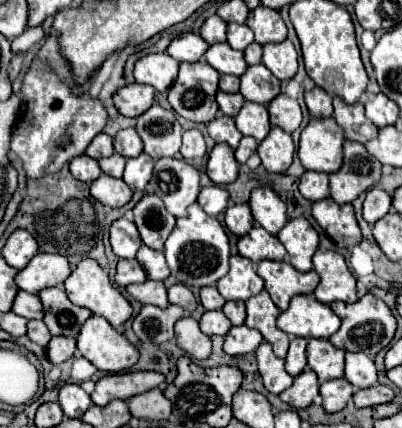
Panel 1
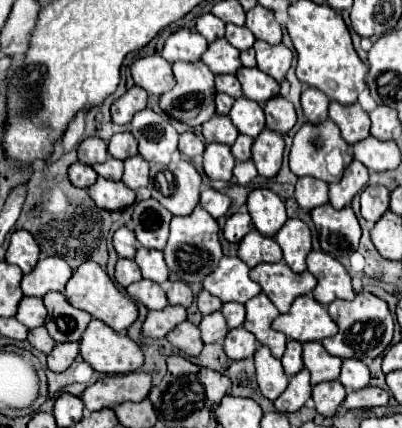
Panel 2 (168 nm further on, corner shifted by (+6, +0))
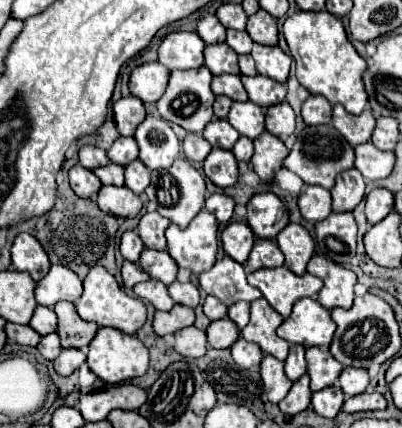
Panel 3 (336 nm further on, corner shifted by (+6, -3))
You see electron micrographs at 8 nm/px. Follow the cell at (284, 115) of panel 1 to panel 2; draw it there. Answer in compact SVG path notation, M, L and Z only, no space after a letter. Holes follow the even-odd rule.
M277 95L273 99L269 99L265 105L263 105L263 111L265 111L265 119L267 119L267 127L271 131L277 131L277 133L287 133L289 129L293 129L297 117L295 117L295 107L289 99Z

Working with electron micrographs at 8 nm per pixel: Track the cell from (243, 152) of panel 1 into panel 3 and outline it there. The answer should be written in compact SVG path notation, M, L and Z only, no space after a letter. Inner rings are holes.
M239 136L237 144L233 146L233 154L237 156L237 160L249 162L251 156L253 156L253 142L249 138L245 138L245 136Z

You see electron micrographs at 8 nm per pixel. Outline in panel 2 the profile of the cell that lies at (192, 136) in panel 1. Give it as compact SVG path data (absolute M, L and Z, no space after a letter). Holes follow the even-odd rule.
M187 131L179 137L179 151L187 159L193 159L195 155L201 155L203 149L205 149L205 143L193 131Z

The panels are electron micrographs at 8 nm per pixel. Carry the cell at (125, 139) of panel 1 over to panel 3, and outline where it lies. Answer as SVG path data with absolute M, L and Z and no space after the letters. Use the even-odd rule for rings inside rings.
M123 136L117 138L113 146L107 150L107 156L113 164L121 164L121 166L127 166L129 162L137 160L139 148L137 148L135 138L123 138Z

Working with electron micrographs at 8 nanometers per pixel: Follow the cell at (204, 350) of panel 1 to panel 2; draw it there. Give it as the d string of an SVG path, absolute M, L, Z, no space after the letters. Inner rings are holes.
M183 321L173 331L169 331L167 333L167 341L171 345L175 345L177 349L181 349L183 353L187 353L187 355L197 355L203 349L203 341L201 341L199 329L189 321Z

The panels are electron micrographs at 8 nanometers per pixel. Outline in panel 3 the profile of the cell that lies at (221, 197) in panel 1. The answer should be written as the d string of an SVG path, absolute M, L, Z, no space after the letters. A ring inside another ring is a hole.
M211 194L207 200L205 200L205 208L215 214L215 218L219 222L229 222L233 218L233 208L235 208L235 200L227 194Z

